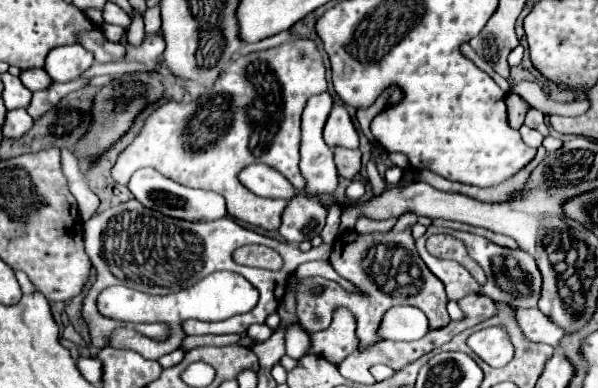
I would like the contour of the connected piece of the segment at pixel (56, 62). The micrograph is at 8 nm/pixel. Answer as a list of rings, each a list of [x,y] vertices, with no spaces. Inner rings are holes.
[[[80,44],[58,46],[46,58],[46,72],[54,82],[70,82],[80,78],[94,64],[92,52],[82,48]]]

